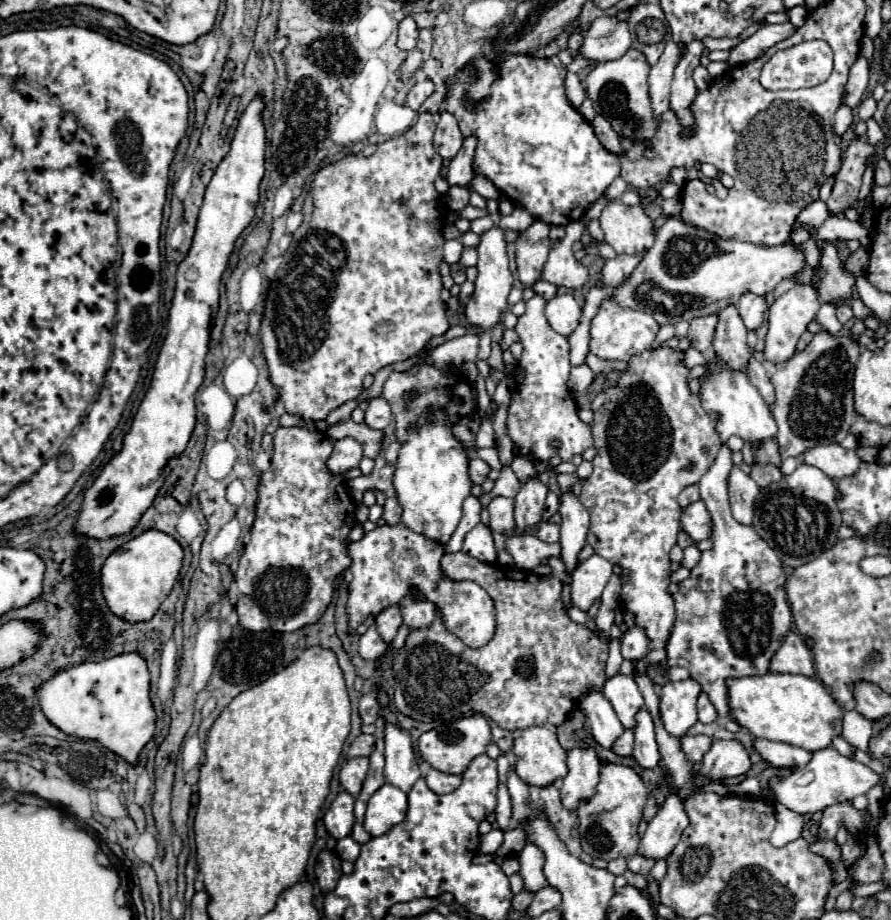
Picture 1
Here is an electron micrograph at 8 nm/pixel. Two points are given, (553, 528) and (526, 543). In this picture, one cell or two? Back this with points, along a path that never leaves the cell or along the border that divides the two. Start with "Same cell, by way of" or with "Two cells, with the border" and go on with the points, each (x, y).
Two cells, with the border (533, 531), (533, 533), (539, 539), (542, 539), (547, 543), (560, 542)

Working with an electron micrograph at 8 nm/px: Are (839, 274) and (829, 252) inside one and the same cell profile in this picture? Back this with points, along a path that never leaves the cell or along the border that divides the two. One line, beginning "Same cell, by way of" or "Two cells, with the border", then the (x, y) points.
Same cell, by way of (833, 264)

